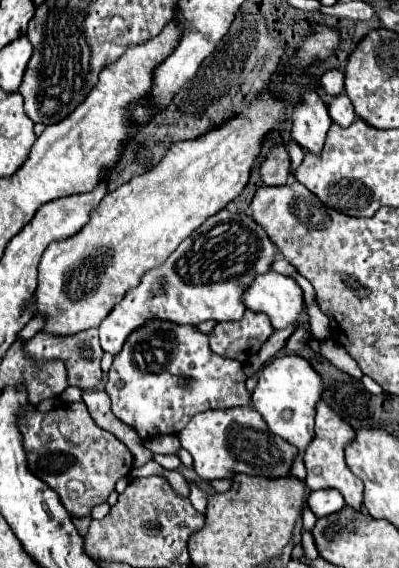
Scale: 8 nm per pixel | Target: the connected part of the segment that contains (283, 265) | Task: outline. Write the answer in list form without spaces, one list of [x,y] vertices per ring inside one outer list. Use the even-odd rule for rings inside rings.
[[[281,256],[275,259],[271,265],[271,269],[286,276],[293,276],[294,274],[298,273],[296,268]]]

